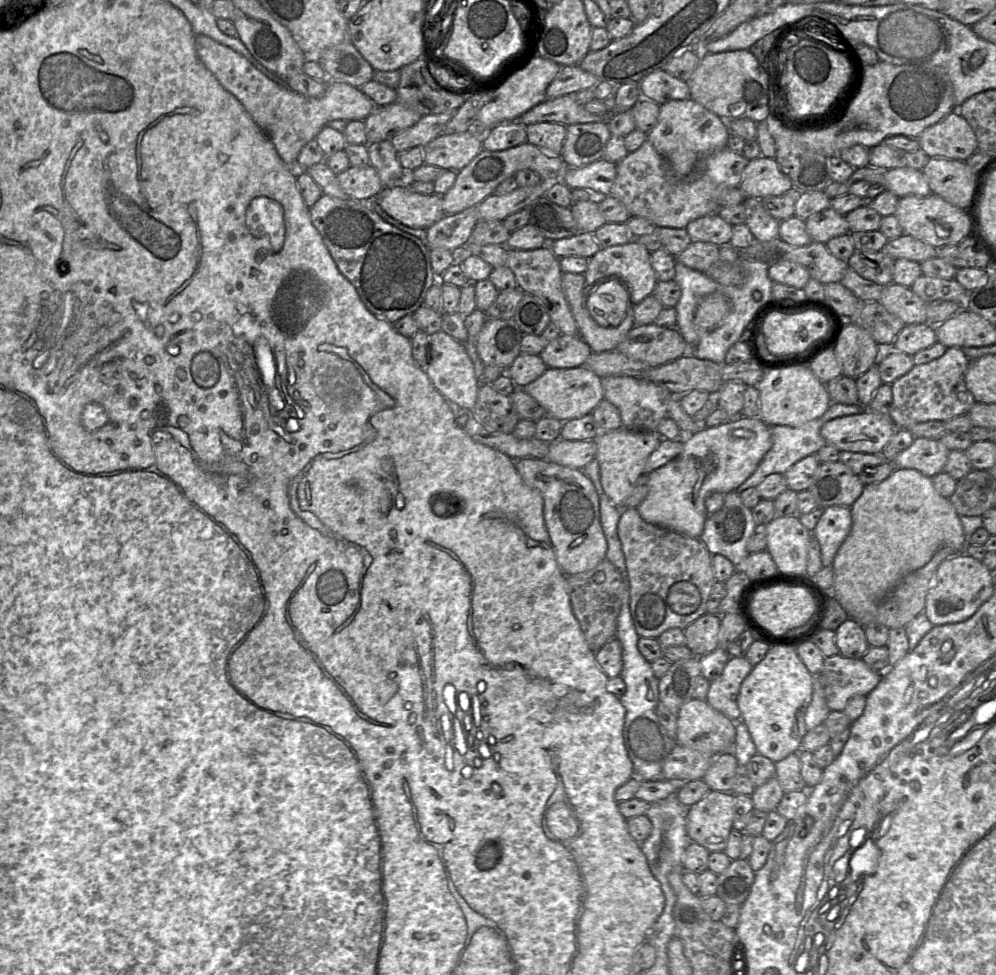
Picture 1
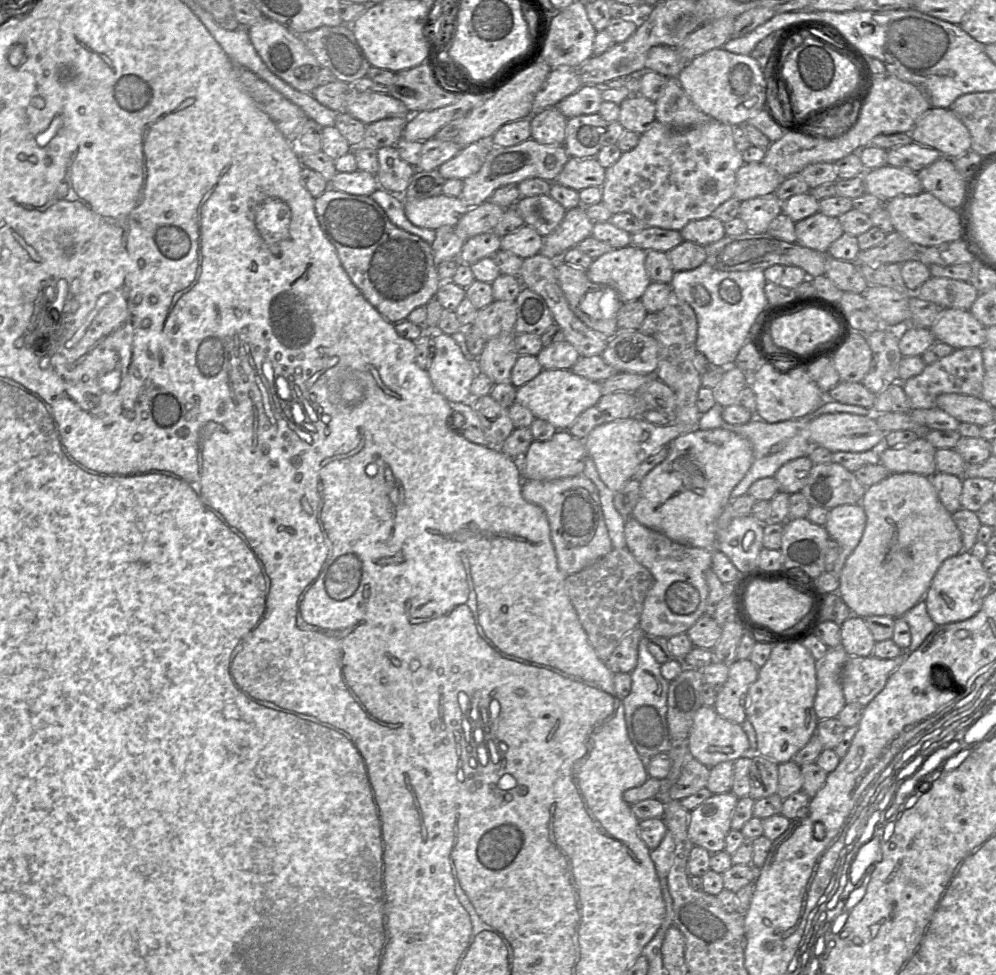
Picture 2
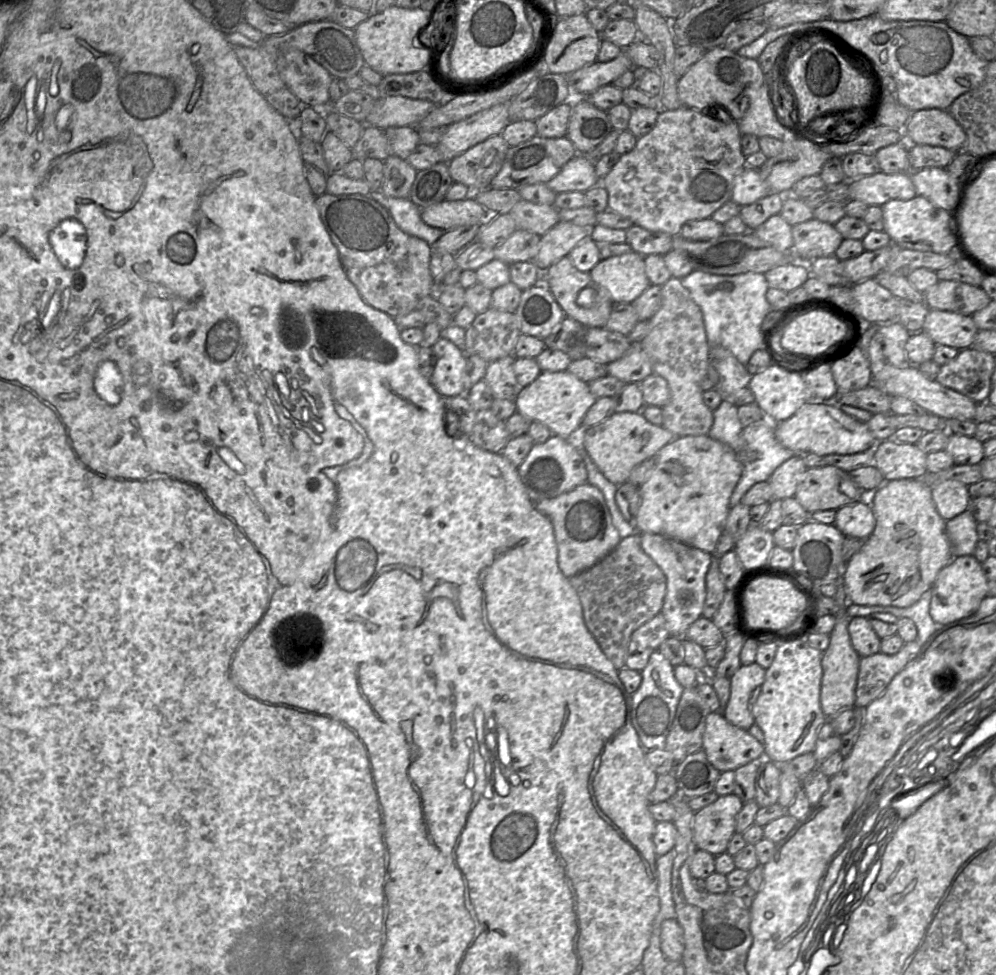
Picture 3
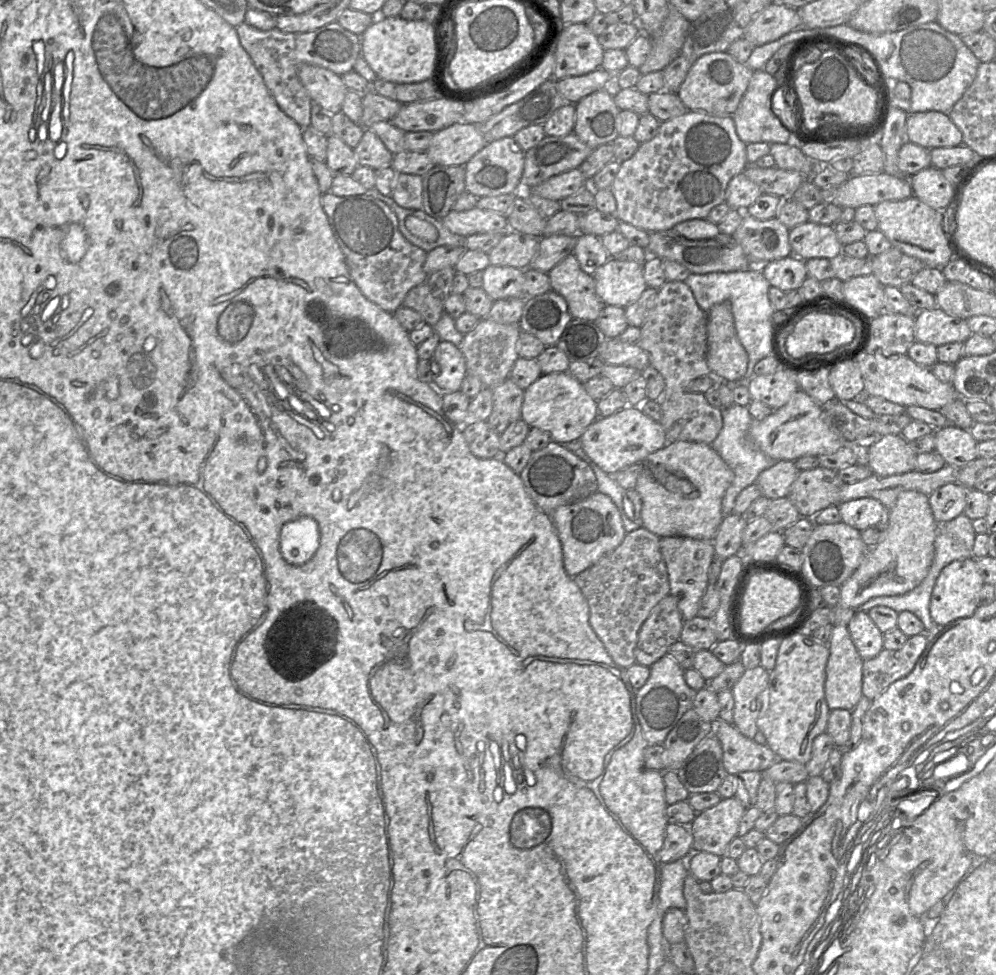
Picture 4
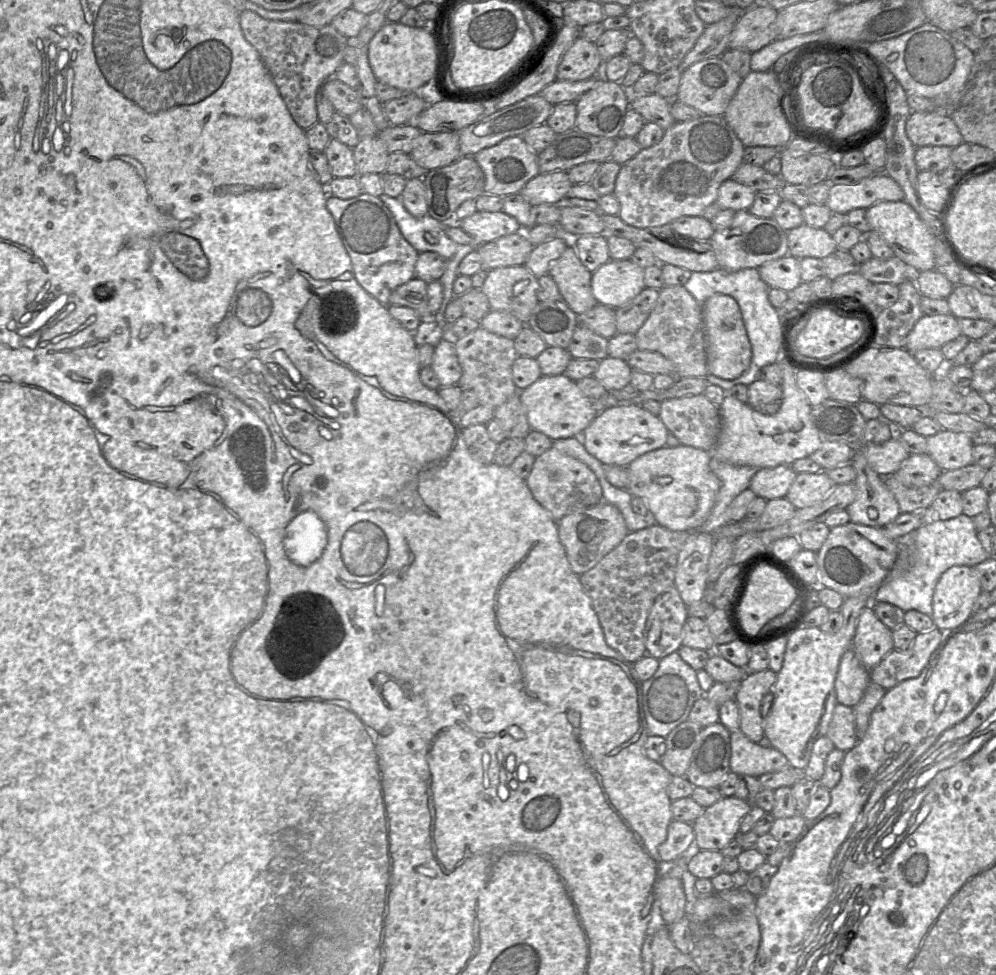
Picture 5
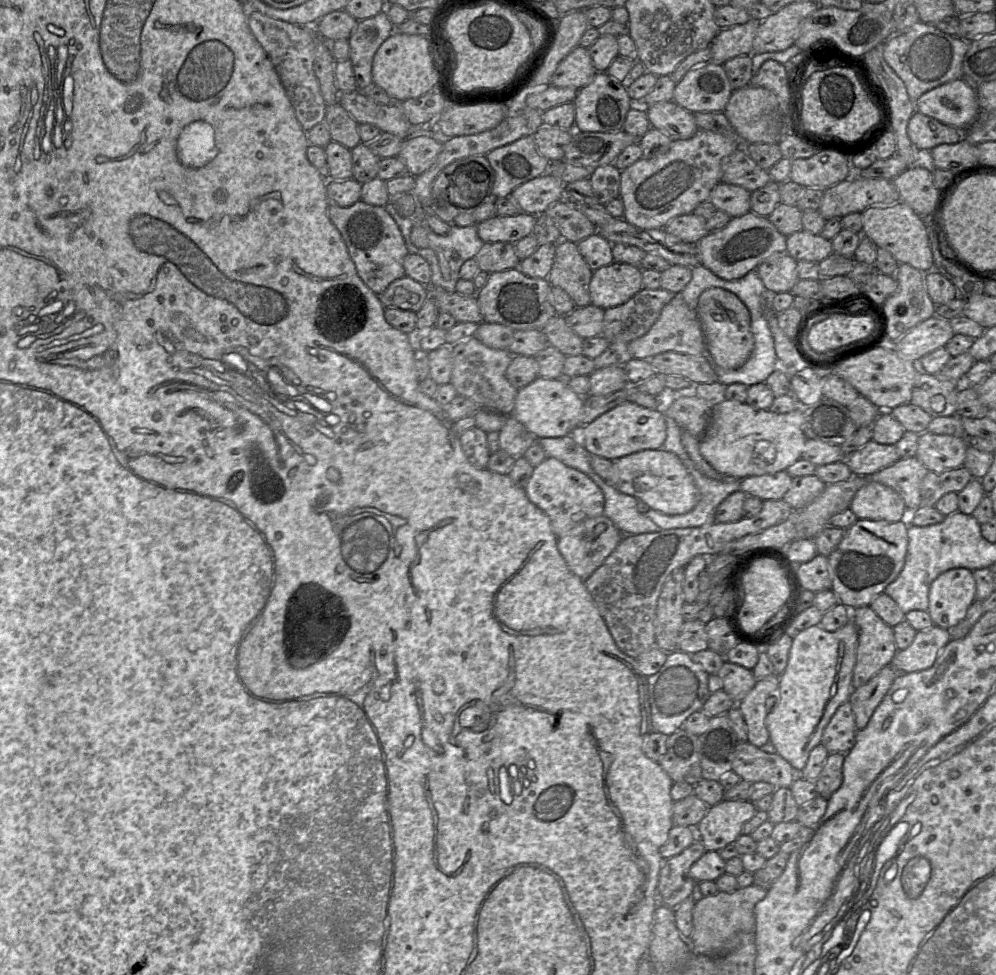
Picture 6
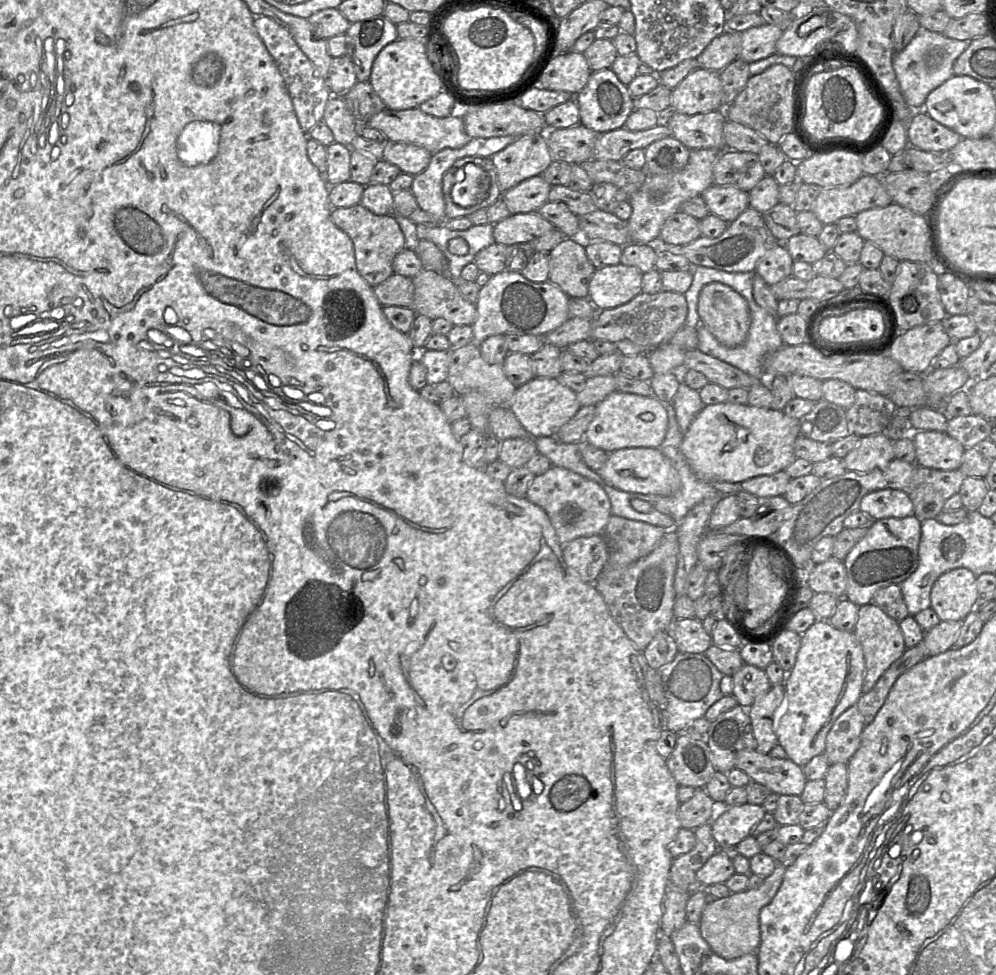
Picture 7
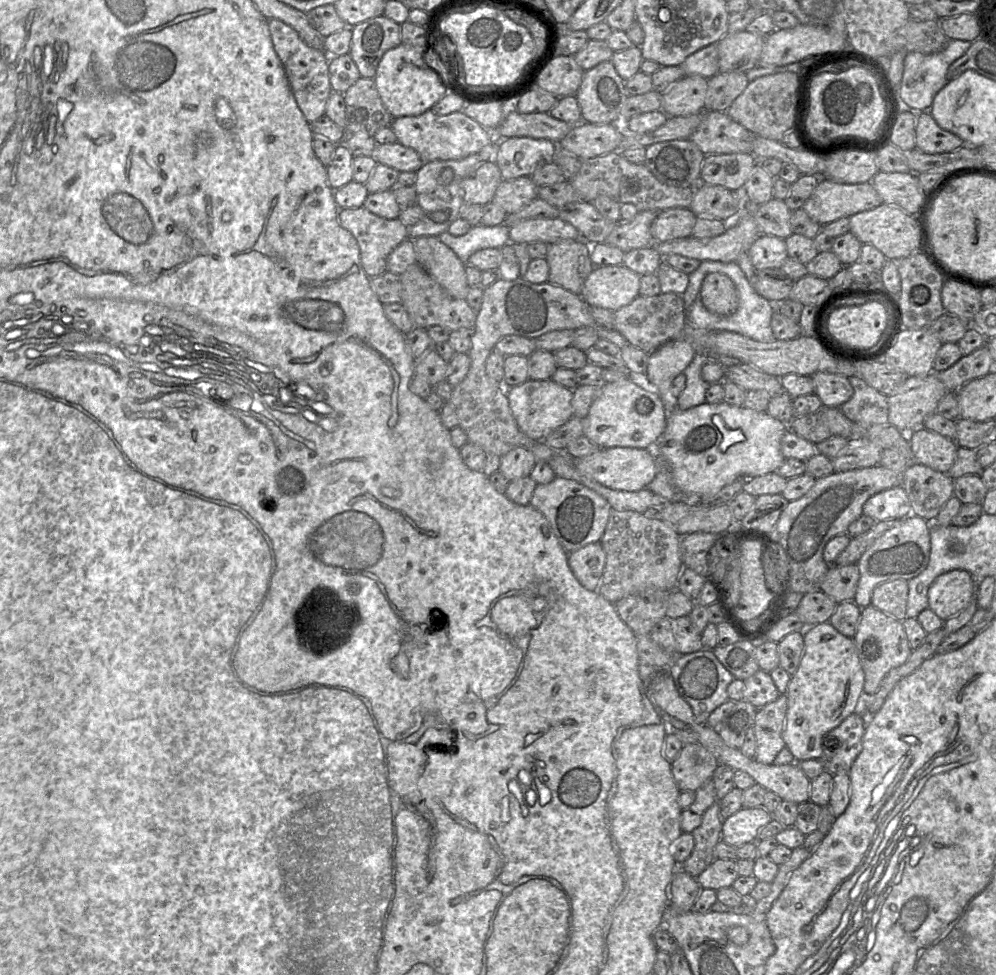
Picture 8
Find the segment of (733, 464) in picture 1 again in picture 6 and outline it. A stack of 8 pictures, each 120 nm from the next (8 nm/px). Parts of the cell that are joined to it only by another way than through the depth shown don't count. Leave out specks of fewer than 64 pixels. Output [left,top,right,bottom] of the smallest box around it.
[613,449,698,515]

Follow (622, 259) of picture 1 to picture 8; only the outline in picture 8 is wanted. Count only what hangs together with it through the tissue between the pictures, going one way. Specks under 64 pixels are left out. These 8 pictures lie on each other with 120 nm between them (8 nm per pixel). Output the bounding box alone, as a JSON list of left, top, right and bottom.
[581,265,641,311]

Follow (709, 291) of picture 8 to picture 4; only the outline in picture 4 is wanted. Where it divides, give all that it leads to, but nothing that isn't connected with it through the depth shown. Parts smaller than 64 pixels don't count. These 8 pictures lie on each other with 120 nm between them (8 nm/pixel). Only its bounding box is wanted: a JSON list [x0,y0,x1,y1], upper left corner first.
[706,301,748,385]

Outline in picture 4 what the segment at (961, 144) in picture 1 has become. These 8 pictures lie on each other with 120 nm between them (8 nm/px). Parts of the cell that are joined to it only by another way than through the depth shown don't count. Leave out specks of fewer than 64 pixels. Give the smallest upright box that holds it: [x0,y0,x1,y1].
[908,111,963,149]

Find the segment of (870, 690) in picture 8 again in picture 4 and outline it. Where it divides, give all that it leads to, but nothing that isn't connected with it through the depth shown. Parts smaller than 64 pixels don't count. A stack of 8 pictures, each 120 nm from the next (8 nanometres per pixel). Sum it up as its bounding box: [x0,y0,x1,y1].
[848,610,884,660]

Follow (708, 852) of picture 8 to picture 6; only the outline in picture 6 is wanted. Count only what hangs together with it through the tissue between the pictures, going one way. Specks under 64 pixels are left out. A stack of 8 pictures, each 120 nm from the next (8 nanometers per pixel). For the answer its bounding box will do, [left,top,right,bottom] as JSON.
[658,839,706,909]

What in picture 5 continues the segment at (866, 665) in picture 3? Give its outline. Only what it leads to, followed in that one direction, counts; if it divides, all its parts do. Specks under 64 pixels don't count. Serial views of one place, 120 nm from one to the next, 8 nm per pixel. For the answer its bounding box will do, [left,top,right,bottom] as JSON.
[869,627,943,691]

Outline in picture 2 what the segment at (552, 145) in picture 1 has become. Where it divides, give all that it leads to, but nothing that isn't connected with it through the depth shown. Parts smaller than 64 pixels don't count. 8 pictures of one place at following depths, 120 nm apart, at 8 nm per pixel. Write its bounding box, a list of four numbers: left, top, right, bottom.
[531,107,567,145]

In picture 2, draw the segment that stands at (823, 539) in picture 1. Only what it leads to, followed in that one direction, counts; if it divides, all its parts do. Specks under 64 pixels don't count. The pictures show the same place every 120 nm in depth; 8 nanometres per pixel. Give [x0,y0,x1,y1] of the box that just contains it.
[824,503,866,580]

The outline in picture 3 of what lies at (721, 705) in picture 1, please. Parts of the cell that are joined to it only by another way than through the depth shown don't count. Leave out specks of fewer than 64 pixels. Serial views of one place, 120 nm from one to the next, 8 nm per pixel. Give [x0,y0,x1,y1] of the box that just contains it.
[721,662,765,730]

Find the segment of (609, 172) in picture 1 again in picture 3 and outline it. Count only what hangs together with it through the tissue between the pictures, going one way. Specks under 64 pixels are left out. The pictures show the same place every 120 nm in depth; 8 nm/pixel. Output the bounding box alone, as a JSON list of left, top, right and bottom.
[546,154,600,194]

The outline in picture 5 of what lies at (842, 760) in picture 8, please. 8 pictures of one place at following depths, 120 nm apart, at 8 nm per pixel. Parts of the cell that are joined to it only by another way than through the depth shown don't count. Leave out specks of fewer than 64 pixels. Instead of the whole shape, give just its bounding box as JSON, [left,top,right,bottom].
[826,704,858,752]

